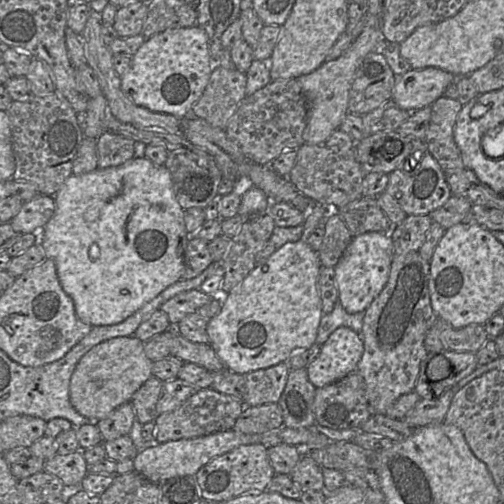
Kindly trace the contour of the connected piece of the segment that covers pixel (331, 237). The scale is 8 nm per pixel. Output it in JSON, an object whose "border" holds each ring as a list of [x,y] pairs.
{"border":[[[340,214],[326,219],[325,232],[318,251],[320,263],[335,267],[352,239],[352,235]]]}

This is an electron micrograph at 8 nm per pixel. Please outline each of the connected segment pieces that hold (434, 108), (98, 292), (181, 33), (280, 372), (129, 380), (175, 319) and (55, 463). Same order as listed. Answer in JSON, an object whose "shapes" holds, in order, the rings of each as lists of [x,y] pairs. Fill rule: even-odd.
{"shapes":[[[[444,95],[431,104],[431,117],[426,132],[428,152],[435,158],[444,174],[465,168],[461,152],[454,140],[454,125],[463,105]]],[[[133,157],[119,166],[72,174],[53,197],[55,211],[39,231],[40,245],[45,257],[55,261],[61,287],[72,298],[76,315],[84,323],[118,324],[182,279],[190,234],[165,165],[155,165],[146,157]]],[[[195,24],[190,27],[166,29],[146,39],[144,43],[140,46],[140,48],[137,50],[137,52],[132,56],[131,65],[128,71],[120,77],[121,89],[126,94],[126,96],[129,97],[137,106],[144,107],[152,112],[171,114],[177,118],[189,117],[193,105],[200,98],[209,81],[210,74],[213,68],[214,66],[208,47],[208,37],[203,28]]],[[[288,360],[245,374],[245,406],[277,403],[290,372]]],[[[135,335],[118,336],[95,345],[82,356],[70,380],[70,403],[74,409],[92,422],[107,417],[113,410],[129,402],[134,393],[152,376],[152,363],[144,351],[144,342]]],[[[199,288],[181,292],[164,302],[159,309],[164,311],[171,325],[177,325],[186,315],[208,303],[213,297]]],[[[81,450],[70,454],[56,454],[46,459],[43,471],[60,478],[64,486],[79,487],[82,480],[89,473],[88,464]]]]}

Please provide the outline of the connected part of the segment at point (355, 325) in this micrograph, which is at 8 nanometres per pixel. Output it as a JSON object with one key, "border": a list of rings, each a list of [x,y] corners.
{"border":[[[337,300],[333,310],[322,316],[315,343],[323,345],[330,334],[341,326],[349,327],[356,333],[361,334],[364,315],[365,311],[353,314],[348,313],[341,302]]]}

